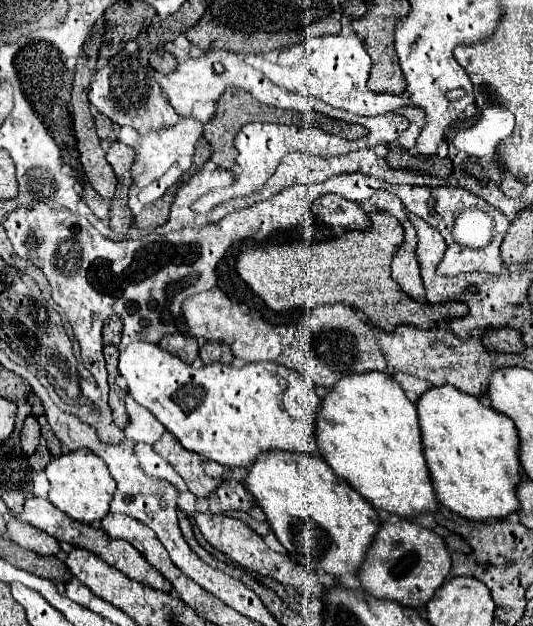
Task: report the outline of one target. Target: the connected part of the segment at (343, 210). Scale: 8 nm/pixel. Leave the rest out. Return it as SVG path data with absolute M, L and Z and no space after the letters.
M321 195L313 203L313 213L327 225L337 225L343 229L367 229L369 215L359 209L357 203L341 199L337 195Z

